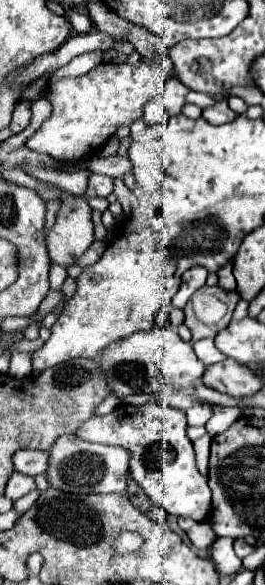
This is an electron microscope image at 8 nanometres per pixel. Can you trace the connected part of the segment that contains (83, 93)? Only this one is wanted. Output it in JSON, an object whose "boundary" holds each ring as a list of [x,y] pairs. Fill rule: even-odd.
{"boundary":[[[159,53],[157,61],[165,61],[165,69],[161,65],[153,65],[149,59],[143,59],[139,65],[99,63],[97,67],[93,67],[89,73],[85,73],[81,77],[65,77],[59,81],[51,81],[45,91],[45,99],[53,107],[51,117],[45,119],[43,125],[37,129],[37,133],[33,133],[27,139],[27,147],[35,149],[39,153],[45,153],[57,161],[71,161],[71,163],[99,153],[99,149],[109,141],[109,137],[113,137],[117,133],[117,129],[121,125],[131,125],[133,121],[141,119],[143,105],[151,99],[155,99],[159,93],[163,93],[167,79],[173,79],[173,61],[171,61],[169,53],[165,53],[165,55]]]}

